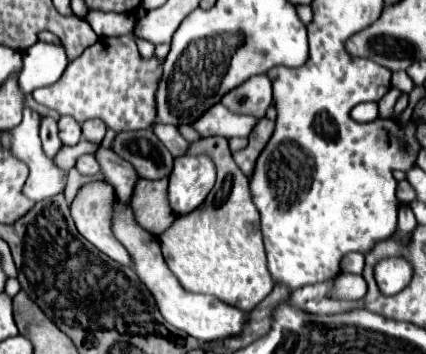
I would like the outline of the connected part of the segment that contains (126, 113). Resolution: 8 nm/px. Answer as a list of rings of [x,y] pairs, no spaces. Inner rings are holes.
[[[132,35],[102,37],[80,57],[70,61],[64,75],[50,87],[38,87],[32,97],[60,115],[74,117],[78,123],[102,119],[114,133],[150,127],[156,119],[154,91],[162,75],[162,61],[142,59]]]

